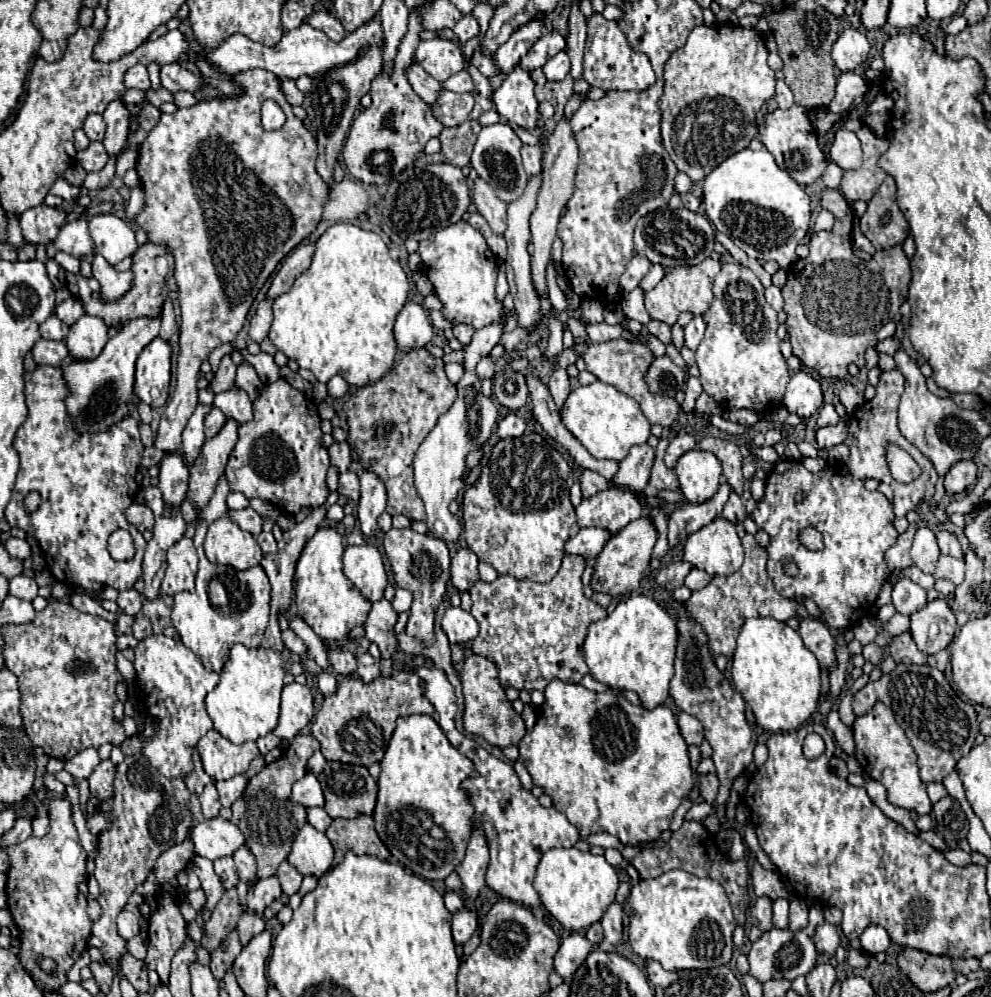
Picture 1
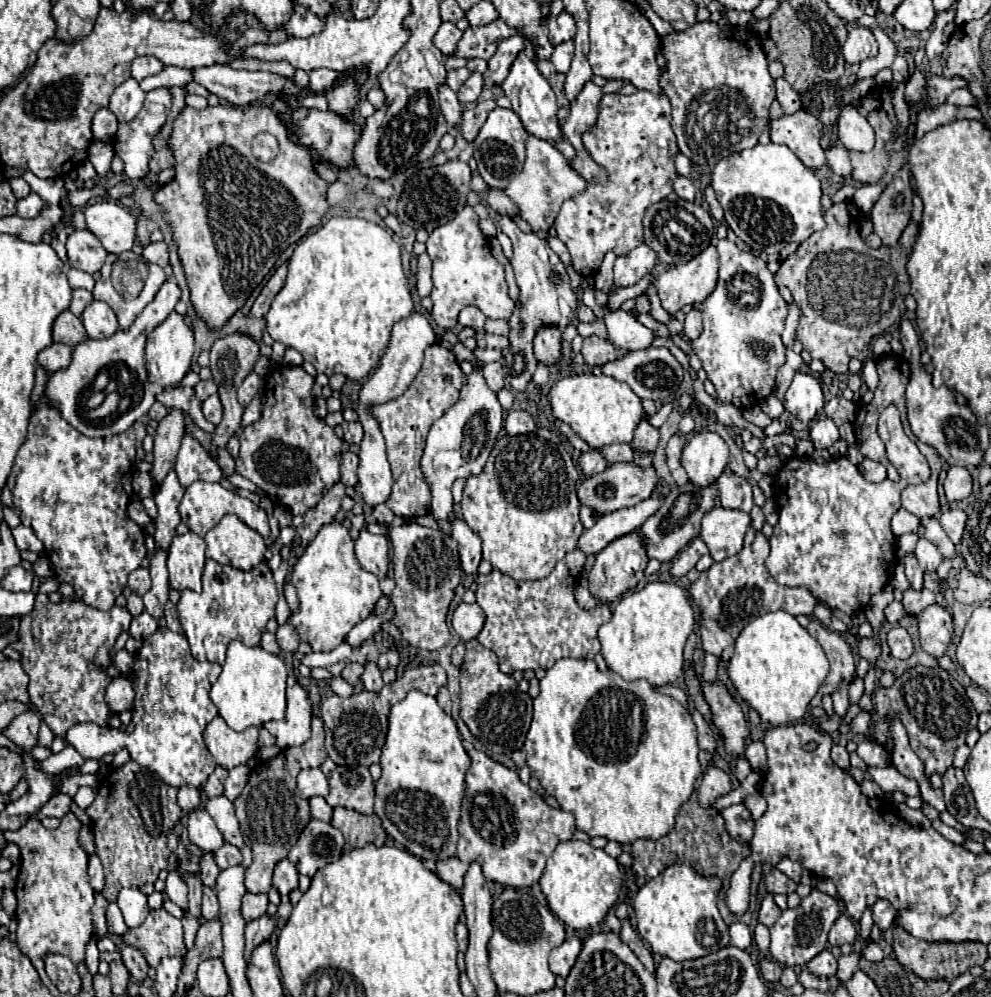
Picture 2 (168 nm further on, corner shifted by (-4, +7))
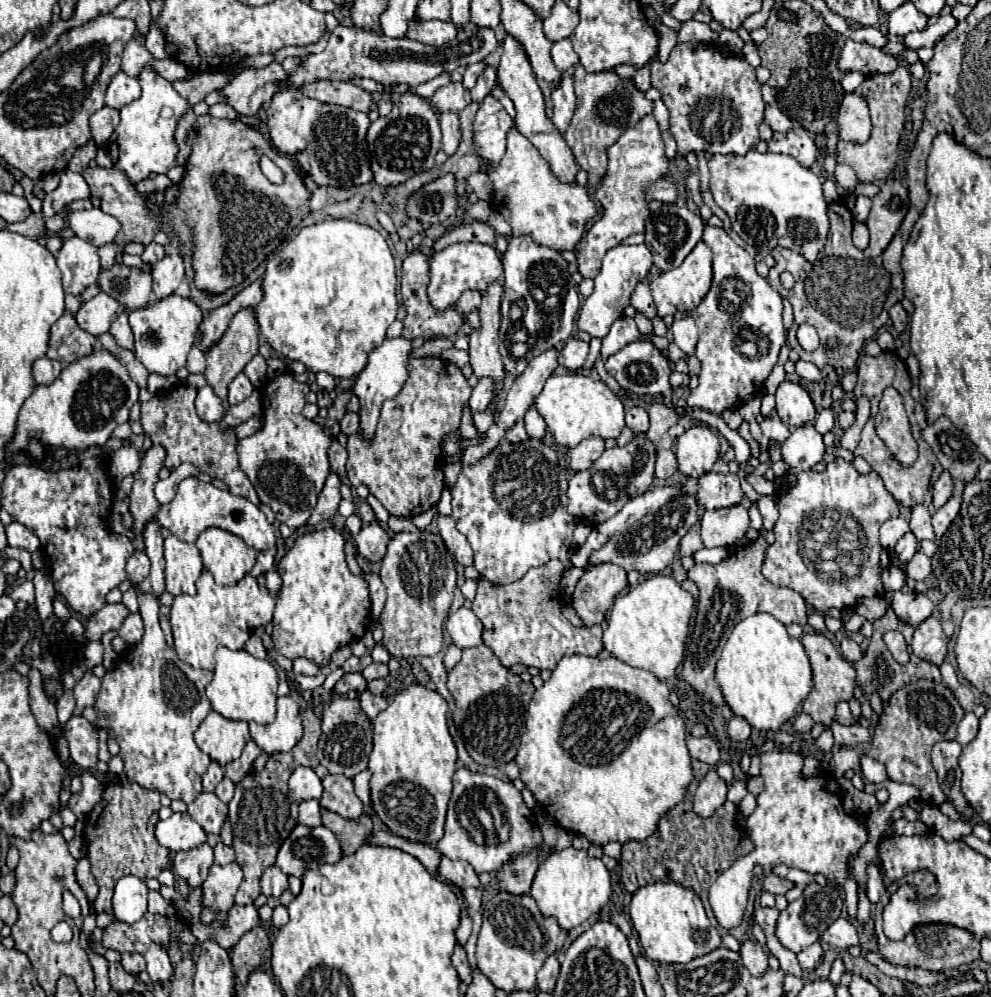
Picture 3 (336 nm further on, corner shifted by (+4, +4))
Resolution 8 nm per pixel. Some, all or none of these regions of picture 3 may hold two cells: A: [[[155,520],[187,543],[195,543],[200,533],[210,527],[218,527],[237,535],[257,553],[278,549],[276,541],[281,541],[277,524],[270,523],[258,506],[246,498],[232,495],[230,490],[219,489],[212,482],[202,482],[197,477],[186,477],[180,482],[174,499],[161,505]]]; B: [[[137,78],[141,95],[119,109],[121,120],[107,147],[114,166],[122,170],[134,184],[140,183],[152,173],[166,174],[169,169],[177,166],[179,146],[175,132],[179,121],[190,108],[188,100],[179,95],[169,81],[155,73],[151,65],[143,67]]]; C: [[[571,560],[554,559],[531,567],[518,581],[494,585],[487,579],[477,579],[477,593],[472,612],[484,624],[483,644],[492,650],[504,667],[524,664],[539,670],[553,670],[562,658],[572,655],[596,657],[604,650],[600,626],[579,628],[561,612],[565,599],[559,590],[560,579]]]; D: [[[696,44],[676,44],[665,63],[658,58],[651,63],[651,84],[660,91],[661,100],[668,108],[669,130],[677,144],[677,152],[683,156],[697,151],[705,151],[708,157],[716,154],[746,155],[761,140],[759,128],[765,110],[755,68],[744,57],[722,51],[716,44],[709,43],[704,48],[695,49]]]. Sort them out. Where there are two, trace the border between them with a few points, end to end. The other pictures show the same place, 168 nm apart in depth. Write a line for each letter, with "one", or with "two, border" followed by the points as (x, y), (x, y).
A: one
B: one
C: one
D: one

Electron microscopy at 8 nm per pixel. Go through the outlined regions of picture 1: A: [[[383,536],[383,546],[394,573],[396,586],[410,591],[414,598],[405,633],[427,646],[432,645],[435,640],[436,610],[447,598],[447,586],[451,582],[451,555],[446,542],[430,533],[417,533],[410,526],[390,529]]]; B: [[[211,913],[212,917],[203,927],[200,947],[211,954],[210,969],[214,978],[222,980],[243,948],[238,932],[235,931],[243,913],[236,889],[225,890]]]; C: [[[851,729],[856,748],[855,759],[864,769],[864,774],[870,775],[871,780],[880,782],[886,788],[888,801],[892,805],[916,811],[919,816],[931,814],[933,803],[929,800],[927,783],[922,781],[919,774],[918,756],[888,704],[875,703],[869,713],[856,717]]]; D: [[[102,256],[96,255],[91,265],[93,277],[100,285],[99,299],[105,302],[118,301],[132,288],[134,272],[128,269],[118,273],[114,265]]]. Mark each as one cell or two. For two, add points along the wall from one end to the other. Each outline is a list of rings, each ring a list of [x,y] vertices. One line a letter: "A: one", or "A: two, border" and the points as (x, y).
A: one
B: two, border (234, 931), (222, 941), (216, 950), (210, 953)
C: one
D: one

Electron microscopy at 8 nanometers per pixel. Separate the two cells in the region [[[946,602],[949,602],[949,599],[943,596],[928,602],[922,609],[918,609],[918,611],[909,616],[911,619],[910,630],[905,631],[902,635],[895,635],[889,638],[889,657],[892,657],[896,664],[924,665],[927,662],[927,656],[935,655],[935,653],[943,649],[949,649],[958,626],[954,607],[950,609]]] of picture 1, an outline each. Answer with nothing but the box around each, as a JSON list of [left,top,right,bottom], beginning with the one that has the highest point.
[[909,596,958,656],[888,631,927,664]]

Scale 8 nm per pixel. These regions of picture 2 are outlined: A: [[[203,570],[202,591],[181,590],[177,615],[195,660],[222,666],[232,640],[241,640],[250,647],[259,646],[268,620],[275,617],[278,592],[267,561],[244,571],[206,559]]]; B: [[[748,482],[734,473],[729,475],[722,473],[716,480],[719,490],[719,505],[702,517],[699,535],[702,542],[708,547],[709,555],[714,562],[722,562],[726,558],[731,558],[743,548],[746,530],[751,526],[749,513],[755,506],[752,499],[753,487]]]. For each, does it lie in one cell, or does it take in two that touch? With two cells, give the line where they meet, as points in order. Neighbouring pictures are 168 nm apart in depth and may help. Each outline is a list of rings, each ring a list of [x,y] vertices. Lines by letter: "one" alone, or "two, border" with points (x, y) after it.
A: one
B: two, border (719, 505), (734, 509), (748, 513)

